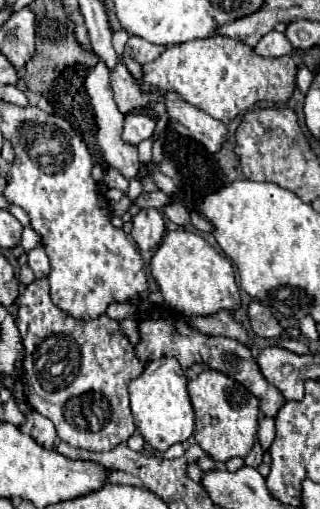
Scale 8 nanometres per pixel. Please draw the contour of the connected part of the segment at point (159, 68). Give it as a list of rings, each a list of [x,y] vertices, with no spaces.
[[[211,36],[209,40],[191,40],[167,48],[157,60],[141,66],[141,80],[135,78],[121,60],[117,60],[117,66],[109,70],[109,80],[121,114],[151,110],[153,104],[165,100],[165,94],[175,92],[183,102],[203,110],[223,124],[229,124],[257,102],[285,104],[297,88],[295,74],[297,66],[291,56],[263,58],[247,44],[227,36]]]

